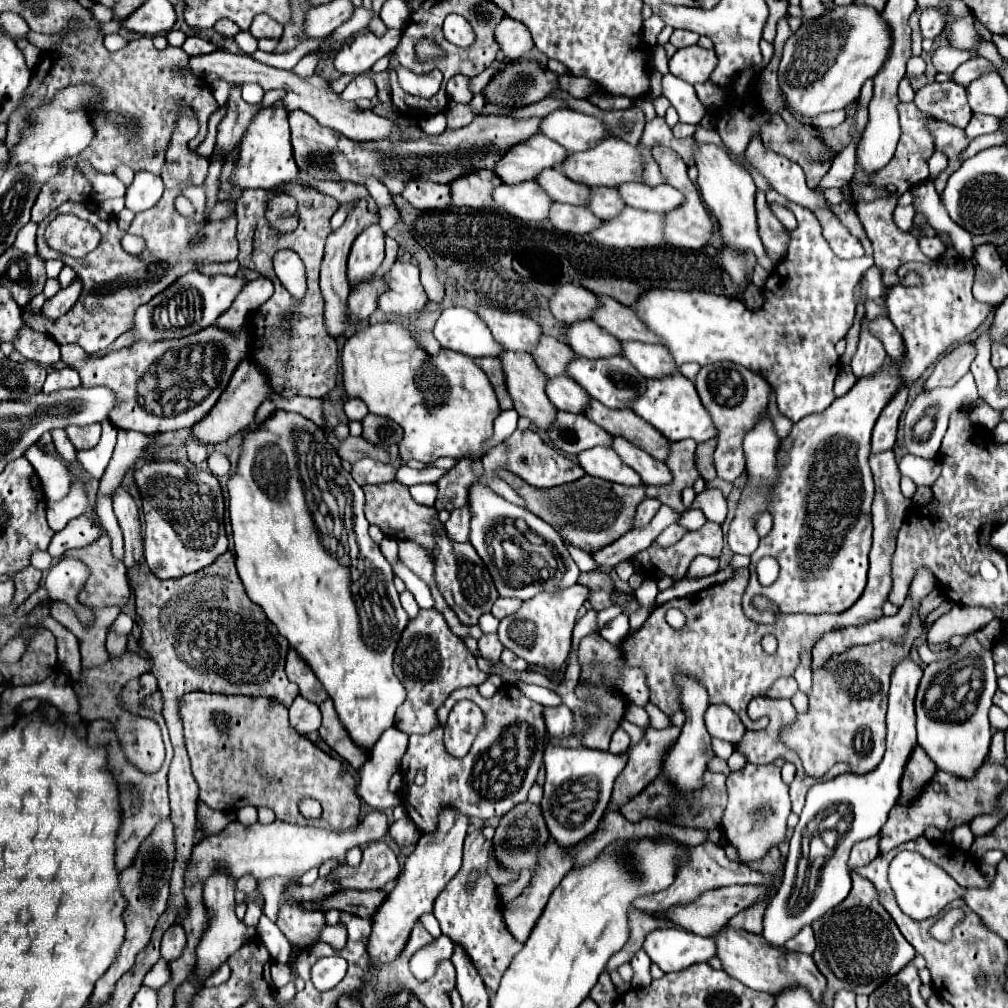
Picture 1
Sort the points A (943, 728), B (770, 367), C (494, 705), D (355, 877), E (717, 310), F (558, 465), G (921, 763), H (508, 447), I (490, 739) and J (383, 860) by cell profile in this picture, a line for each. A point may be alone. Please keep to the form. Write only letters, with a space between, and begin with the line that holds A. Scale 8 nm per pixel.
A
B E
C I
D J
F H
G

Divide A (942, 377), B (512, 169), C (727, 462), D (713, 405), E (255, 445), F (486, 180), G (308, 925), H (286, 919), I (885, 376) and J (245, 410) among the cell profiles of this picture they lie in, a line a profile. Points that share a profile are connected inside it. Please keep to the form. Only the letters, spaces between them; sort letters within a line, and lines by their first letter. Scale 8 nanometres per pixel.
A
B
C D
E
F
G H
I
J

